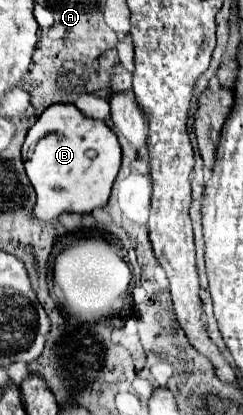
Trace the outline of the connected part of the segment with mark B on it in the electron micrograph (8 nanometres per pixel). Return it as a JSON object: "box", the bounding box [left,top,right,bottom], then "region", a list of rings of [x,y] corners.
{"box":[23,103,121,221],"region":[[[55,103],[47,107],[37,123],[29,129],[23,145],[23,161],[37,193],[35,215],[43,221],[55,221],[65,211],[91,213],[95,207],[103,207],[107,203],[121,165],[121,145],[117,143],[117,135],[107,127],[105,121],[83,115],[71,103]]]}

